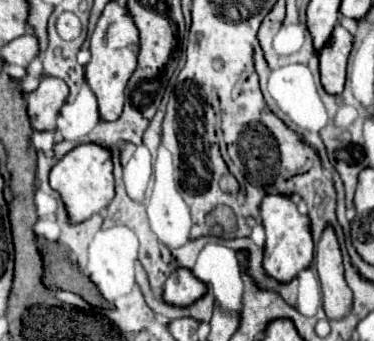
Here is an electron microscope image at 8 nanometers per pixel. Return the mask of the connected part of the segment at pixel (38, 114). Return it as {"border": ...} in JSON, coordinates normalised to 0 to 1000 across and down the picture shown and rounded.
{"border":[[[115,226],[104,255],[72,279],[72,320],[88,378],[99,384],[147,378],[152,372],[147,349],[179,279],[184,279],[184,255],[174,249],[174,238],[152,226]]]}

